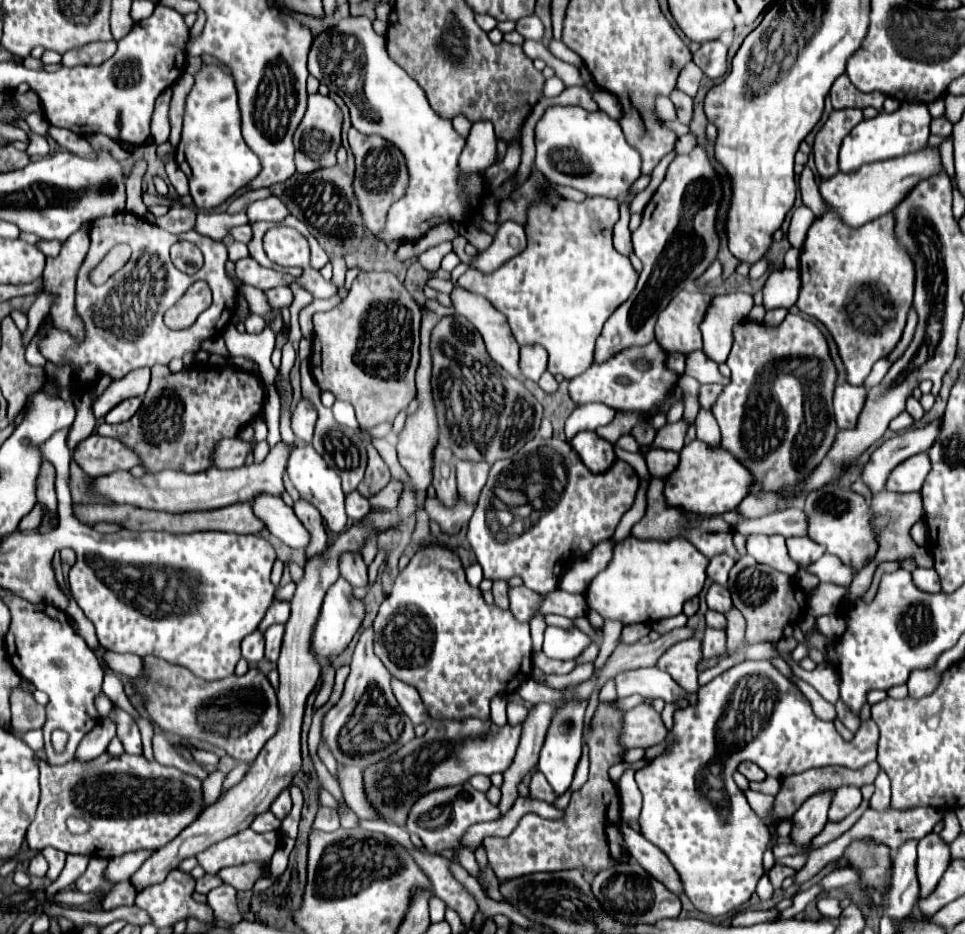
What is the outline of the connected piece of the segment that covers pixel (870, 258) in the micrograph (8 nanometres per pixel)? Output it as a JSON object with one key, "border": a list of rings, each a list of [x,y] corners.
{"border":[[[827,213],[813,221],[813,225],[807,231],[805,245],[801,249],[801,293],[795,305],[803,313],[819,319],[827,327],[827,331],[837,343],[839,357],[845,365],[845,377],[851,385],[863,385],[871,367],[879,359],[889,355],[891,349],[899,343],[907,313],[913,303],[913,261],[909,259],[905,249],[899,247],[893,225],[895,219],[891,213],[875,221],[869,221],[859,229],[851,229],[843,225],[835,215]]]}

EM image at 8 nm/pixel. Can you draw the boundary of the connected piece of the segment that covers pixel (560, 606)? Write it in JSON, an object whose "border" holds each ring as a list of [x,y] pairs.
{"border":[[[555,589],[555,591],[545,593],[539,607],[535,609],[535,613],[543,615],[543,617],[547,617],[551,613],[559,613],[569,619],[583,617],[583,615],[587,615],[587,611],[589,611],[589,607],[587,607],[587,601],[583,595],[569,593],[563,589]]]}

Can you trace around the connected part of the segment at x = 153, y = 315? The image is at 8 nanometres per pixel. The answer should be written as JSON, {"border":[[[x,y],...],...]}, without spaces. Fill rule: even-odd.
{"border":[[[127,211],[117,213],[113,217],[95,219],[91,223],[91,249],[77,273],[77,297],[75,297],[75,309],[85,323],[87,337],[83,343],[75,343],[67,333],[51,327],[49,335],[41,341],[39,349],[49,361],[61,363],[63,357],[67,357],[67,361],[71,361],[73,367],[79,369],[79,375],[85,385],[95,383],[103,373],[109,373],[113,379],[121,379],[129,371],[139,367],[153,367],[157,363],[169,365],[173,357],[183,357],[183,353],[195,351],[201,341],[221,335],[227,323],[231,321],[233,311],[237,307],[237,285],[227,275],[225,263],[227,263],[227,247],[195,231],[173,235],[165,229],[151,227],[143,217],[131,215]],[[183,239],[195,243],[205,257],[203,269],[199,269],[195,275],[185,275],[171,267],[169,249],[173,243]],[[121,243],[127,243],[133,249],[131,263],[115,273],[121,275],[121,279],[115,279],[111,275],[109,283],[93,285],[89,277],[91,271],[99,265],[99,261],[107,255],[111,247]],[[199,279],[207,281],[213,291],[211,307],[203,311],[191,327],[183,331],[169,329],[163,323],[163,313],[169,307],[173,307],[183,297],[183,293]]]}

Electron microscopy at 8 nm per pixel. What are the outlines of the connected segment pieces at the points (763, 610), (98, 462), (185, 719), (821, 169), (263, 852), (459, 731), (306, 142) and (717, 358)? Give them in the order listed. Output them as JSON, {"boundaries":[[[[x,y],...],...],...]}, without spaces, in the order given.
{"boundaries":[[[[751,555],[741,557],[733,565],[729,573],[729,591],[731,591],[733,605],[743,613],[747,621],[747,629],[745,629],[747,641],[777,643],[781,639],[783,625],[795,623],[801,617],[801,601],[803,601],[803,613],[805,613],[805,595],[801,591],[795,591],[795,587],[789,581],[789,575],[757,563]]],[[[97,433],[89,435],[75,447],[73,459],[91,477],[109,475],[119,469],[131,471],[133,467],[141,465],[141,457],[131,447]]],[[[143,657],[143,661],[145,661],[147,677],[139,681],[139,685],[143,687],[147,695],[147,711],[151,721],[155,721],[163,731],[177,733],[183,739],[197,737],[201,741],[207,741],[215,747],[225,749],[225,753],[237,759],[239,763],[249,763],[249,765],[253,765],[263,745],[277,733],[279,721],[281,721],[279,703],[275,701],[275,689],[271,687],[269,679],[259,669],[249,669],[243,677],[231,675],[217,681],[205,681],[201,677],[195,677],[187,667],[171,665],[157,657]]],[[[843,109],[833,111],[823,125],[823,129],[817,133],[813,143],[813,155],[815,155],[815,167],[821,179],[833,177],[839,171],[839,149],[843,139],[851,133],[851,129],[863,121],[863,111],[859,109]]],[[[245,829],[241,833],[235,833],[223,841],[217,841],[215,845],[209,845],[203,853],[195,855],[199,865],[207,873],[217,873],[223,867],[241,865],[249,861],[271,861],[271,855],[275,853],[279,843],[279,833],[255,833],[251,829]]],[[[467,717],[467,721],[431,721],[423,737],[411,739],[393,753],[389,761],[381,761],[365,769],[367,797],[373,807],[383,813],[385,821],[403,827],[411,805],[421,795],[439,787],[461,785],[477,773],[493,775],[507,771],[519,747],[521,729],[521,723],[497,725],[491,719],[479,721],[477,717]]],[[[319,93],[309,95],[307,113],[295,131],[295,147],[297,147],[295,165],[299,173],[311,173],[315,169],[335,165],[335,151],[341,145],[341,121],[343,121],[341,109],[333,99],[323,97]]],[[[729,293],[713,297],[703,321],[703,351],[715,363],[725,363],[733,345],[733,327],[745,321],[753,307],[749,293]]]]}

